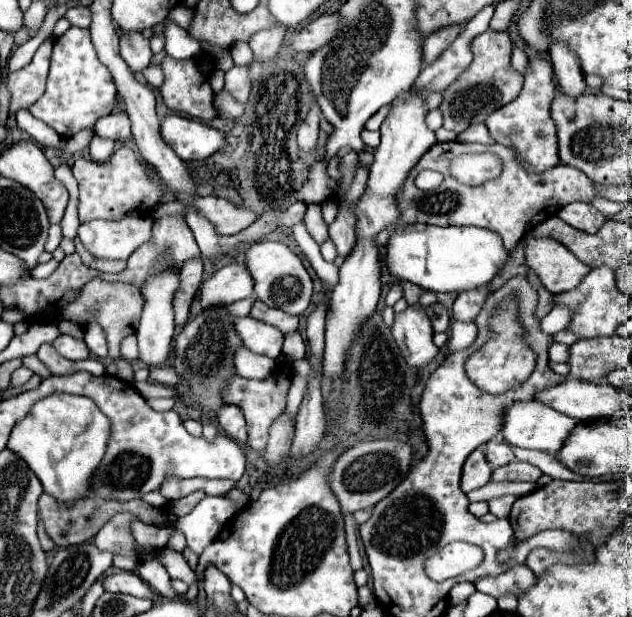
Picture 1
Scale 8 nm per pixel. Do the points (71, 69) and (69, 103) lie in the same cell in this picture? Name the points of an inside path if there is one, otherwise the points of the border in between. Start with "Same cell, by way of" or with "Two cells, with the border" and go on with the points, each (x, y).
Same cell, by way of (69, 88)

